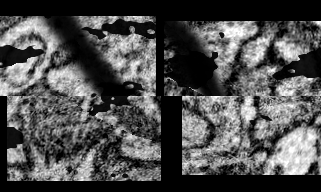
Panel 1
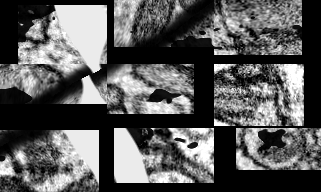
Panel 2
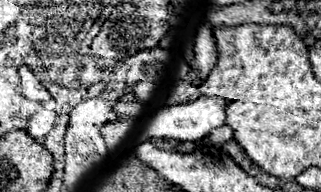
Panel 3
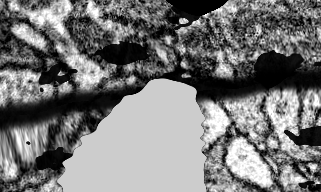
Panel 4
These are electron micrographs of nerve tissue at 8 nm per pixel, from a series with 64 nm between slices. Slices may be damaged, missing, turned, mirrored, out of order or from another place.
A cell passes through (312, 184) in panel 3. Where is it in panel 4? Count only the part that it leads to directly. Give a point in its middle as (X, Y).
(3, 170)

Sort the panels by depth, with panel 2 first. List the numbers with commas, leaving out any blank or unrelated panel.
2, 1, 4, 3

